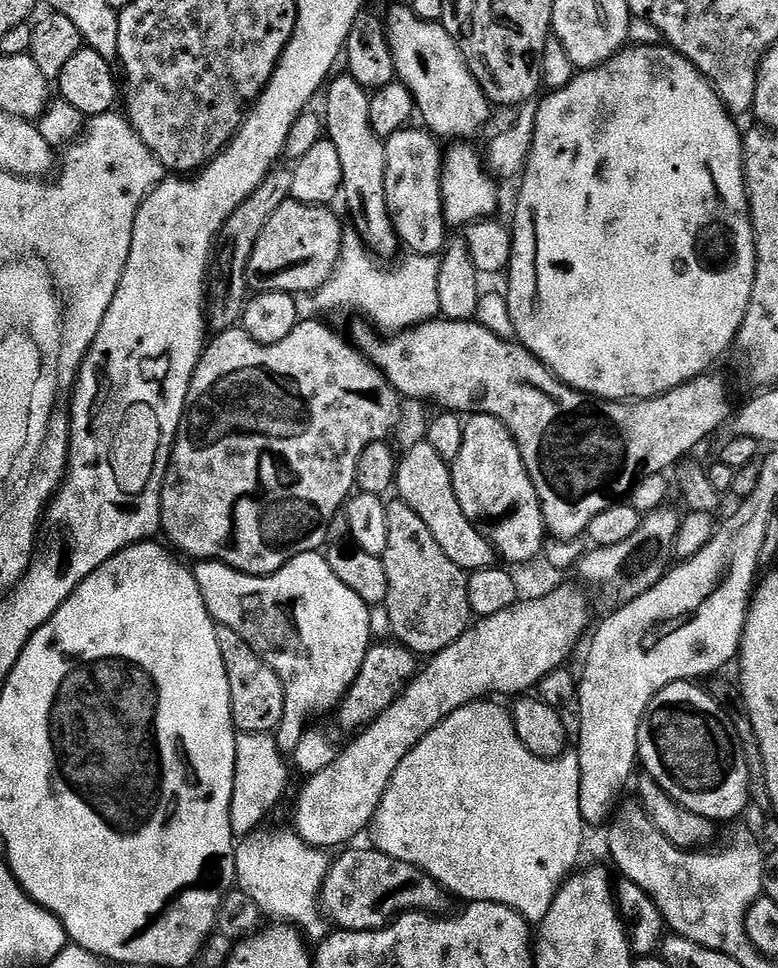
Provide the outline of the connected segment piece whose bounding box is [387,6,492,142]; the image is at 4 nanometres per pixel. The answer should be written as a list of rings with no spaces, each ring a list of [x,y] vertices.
[[[408,6],[390,9],[388,24],[392,27],[387,39],[396,62],[396,75],[399,83],[412,91],[419,119],[424,119],[423,127],[444,142],[478,135],[492,116],[492,104],[476,81],[457,38],[443,23],[418,18]]]

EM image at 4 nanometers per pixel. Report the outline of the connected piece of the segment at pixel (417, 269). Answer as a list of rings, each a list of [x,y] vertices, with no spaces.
[[[345,247],[343,256],[334,275],[319,289],[320,300],[328,308],[337,308],[340,312],[357,312],[357,317],[367,318],[377,329],[389,328],[389,333],[399,334],[419,325],[437,319],[440,312],[439,282],[440,267],[431,256],[409,255],[409,260],[401,262],[397,268],[387,268],[379,264],[364,248]]]

